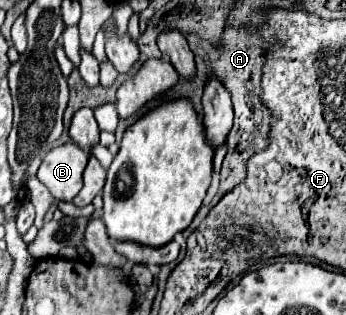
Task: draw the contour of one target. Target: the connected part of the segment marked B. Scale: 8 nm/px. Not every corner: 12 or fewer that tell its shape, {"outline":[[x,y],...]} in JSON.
{"outline":[[69,141],[43,157],[37,177],[57,201],[83,187],[89,153]]}

